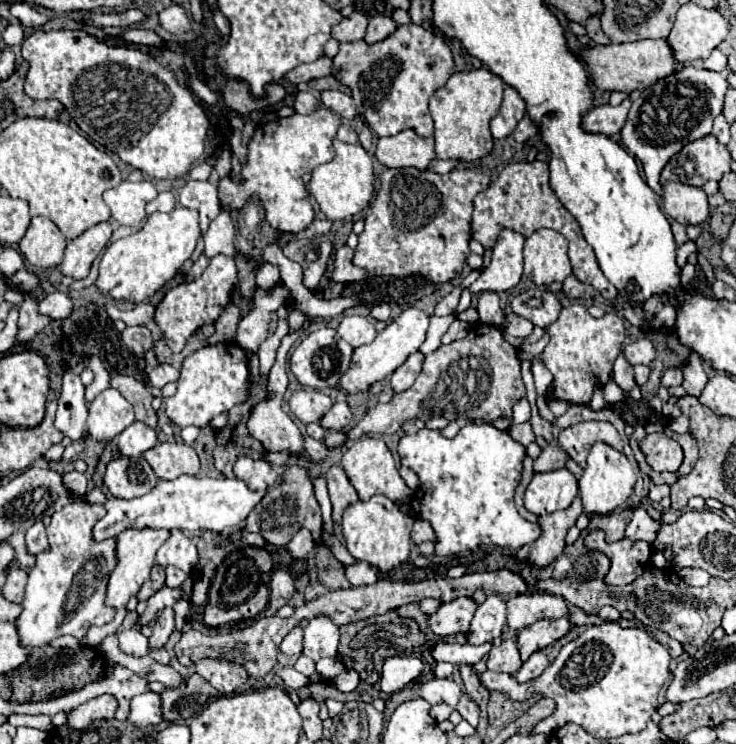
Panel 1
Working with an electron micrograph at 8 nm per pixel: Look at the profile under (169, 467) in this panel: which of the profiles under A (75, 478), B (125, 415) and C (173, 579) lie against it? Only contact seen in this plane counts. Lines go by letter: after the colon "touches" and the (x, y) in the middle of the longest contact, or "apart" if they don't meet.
A: apart
B: apart
C: apart

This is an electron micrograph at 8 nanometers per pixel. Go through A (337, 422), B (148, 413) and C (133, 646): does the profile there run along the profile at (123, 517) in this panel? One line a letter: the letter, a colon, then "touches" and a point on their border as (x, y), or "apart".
A: apart
B: apart
C: apart

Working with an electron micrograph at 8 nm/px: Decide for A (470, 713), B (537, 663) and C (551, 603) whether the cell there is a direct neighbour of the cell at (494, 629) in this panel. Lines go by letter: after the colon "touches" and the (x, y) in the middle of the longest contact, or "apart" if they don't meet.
A: apart
B: apart
C: touches (506, 612)

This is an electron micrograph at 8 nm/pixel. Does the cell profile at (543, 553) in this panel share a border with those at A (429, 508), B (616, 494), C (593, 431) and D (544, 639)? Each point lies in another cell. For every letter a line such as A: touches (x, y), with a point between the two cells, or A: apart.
A: touches (532, 541)
B: touches (582, 505)
C: apart
D: apart

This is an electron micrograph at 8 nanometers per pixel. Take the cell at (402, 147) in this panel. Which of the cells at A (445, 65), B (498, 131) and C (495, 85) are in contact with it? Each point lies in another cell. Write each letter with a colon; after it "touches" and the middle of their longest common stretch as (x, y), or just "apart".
A: touches (406, 129)
B: apart
C: touches (434, 147)

